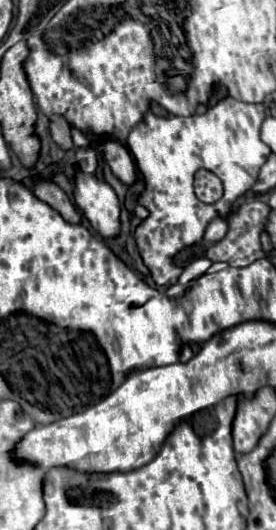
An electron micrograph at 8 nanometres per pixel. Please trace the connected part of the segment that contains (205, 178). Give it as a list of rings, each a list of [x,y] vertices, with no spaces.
[[[200,169],[194,177],[194,191],[200,201],[214,203],[222,197],[222,181],[212,171]]]

